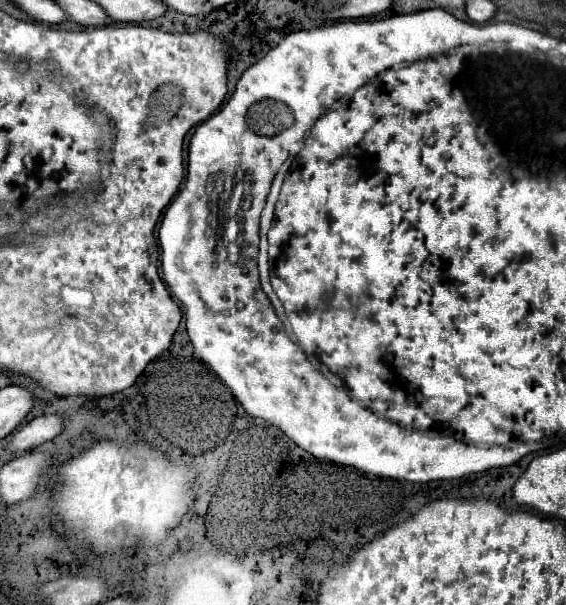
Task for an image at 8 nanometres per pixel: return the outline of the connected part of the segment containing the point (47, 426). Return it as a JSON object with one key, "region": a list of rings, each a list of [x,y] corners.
{"region":[[[60,414],[34,418],[20,432],[14,434],[14,438],[10,440],[10,450],[34,450],[34,448],[38,448],[40,444],[58,436],[64,428],[64,422],[66,422],[66,418]]]}

